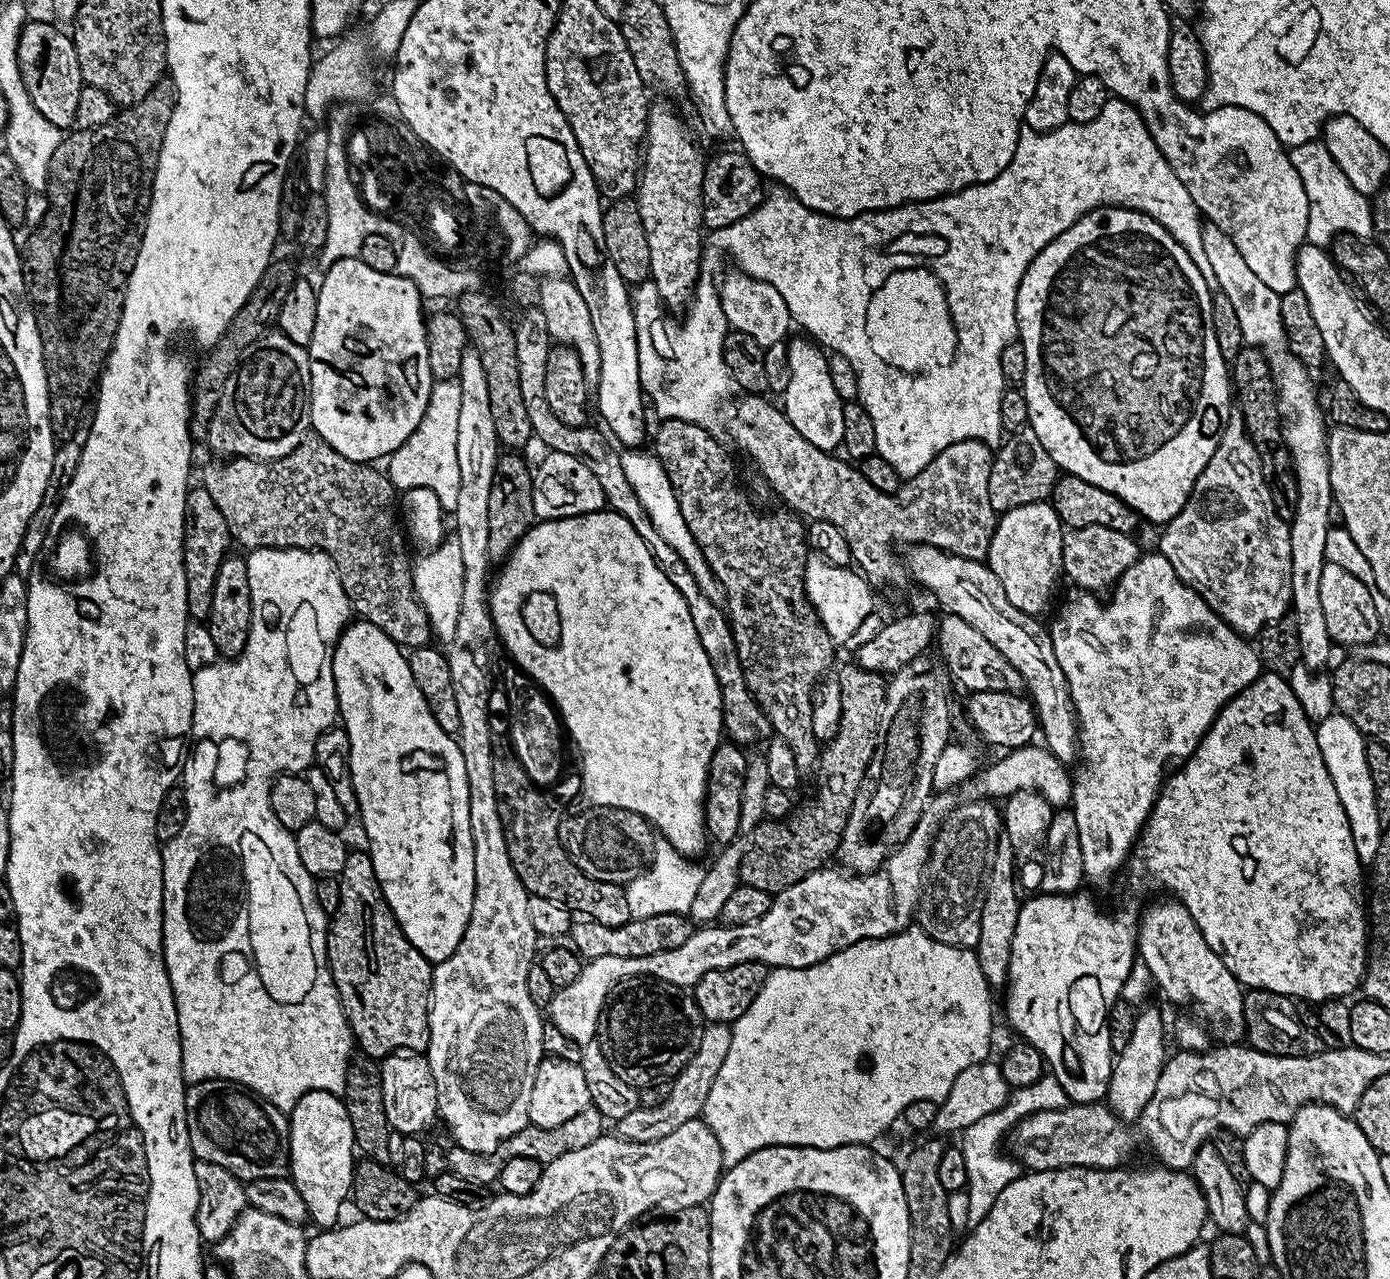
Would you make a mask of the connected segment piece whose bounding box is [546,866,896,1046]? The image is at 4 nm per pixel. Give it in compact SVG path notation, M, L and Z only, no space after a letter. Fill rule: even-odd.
M825 866L819 868L814 874L810 874L806 878L802 878L802 882L794 882L794 886L790 886L786 890L775 893L772 898L770 910L766 910L766 914L762 914L762 918L758 918L749 924L734 924L731 926L704 926L699 930L693 931L690 938L686 938L686 942L682 942L682 946L674 946L662 950L658 954L650 954L642 958L614 958L607 956L606 958L594 958L585 963L584 969L578 974L578 978L574 978L574 982L570 982L570 986L565 988L557 988L556 993L552 995L551 1002L548 1003L546 1009L547 1019L550 1021L551 1027L562 1030L562 1034L566 1034L566 1038L570 1038L574 1043L581 1046L590 1043L596 1038L596 1031L600 1025L600 1016L604 1013L604 1005L607 1004L609 996L612 994L612 987L620 980L631 980L633 978L651 978L654 980L665 980L668 984L673 984L685 990L691 989L702 978L702 974L710 974L710 970L722 970L730 966L738 966L742 962L762 962L768 965L769 969L773 968L809 968L818 962L822 962L826 958L830 958L830 954L838 954L838 950L846 950L850 946L854 946L863 940L877 940L883 936L896 935L896 912L892 912L892 892L888 892L888 888L884 888L884 880L861 880L858 875L849 871L841 870L839 867Z

